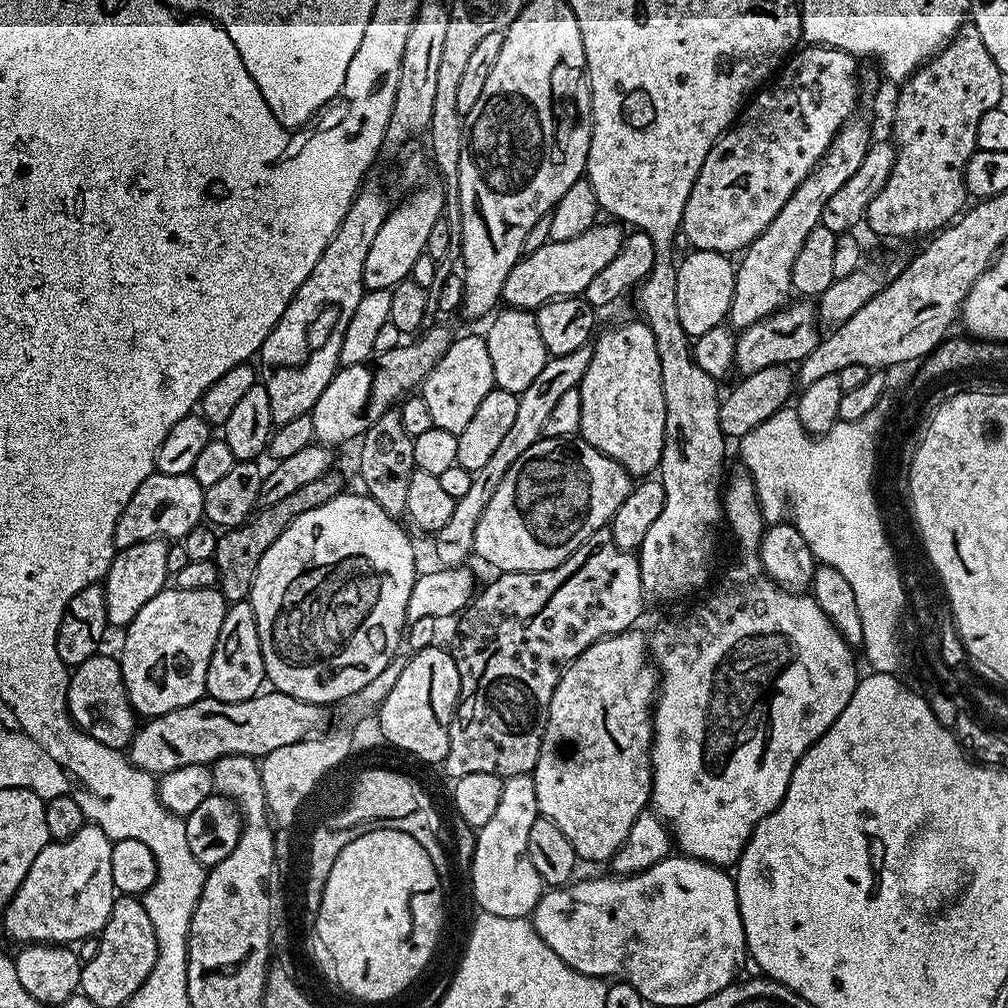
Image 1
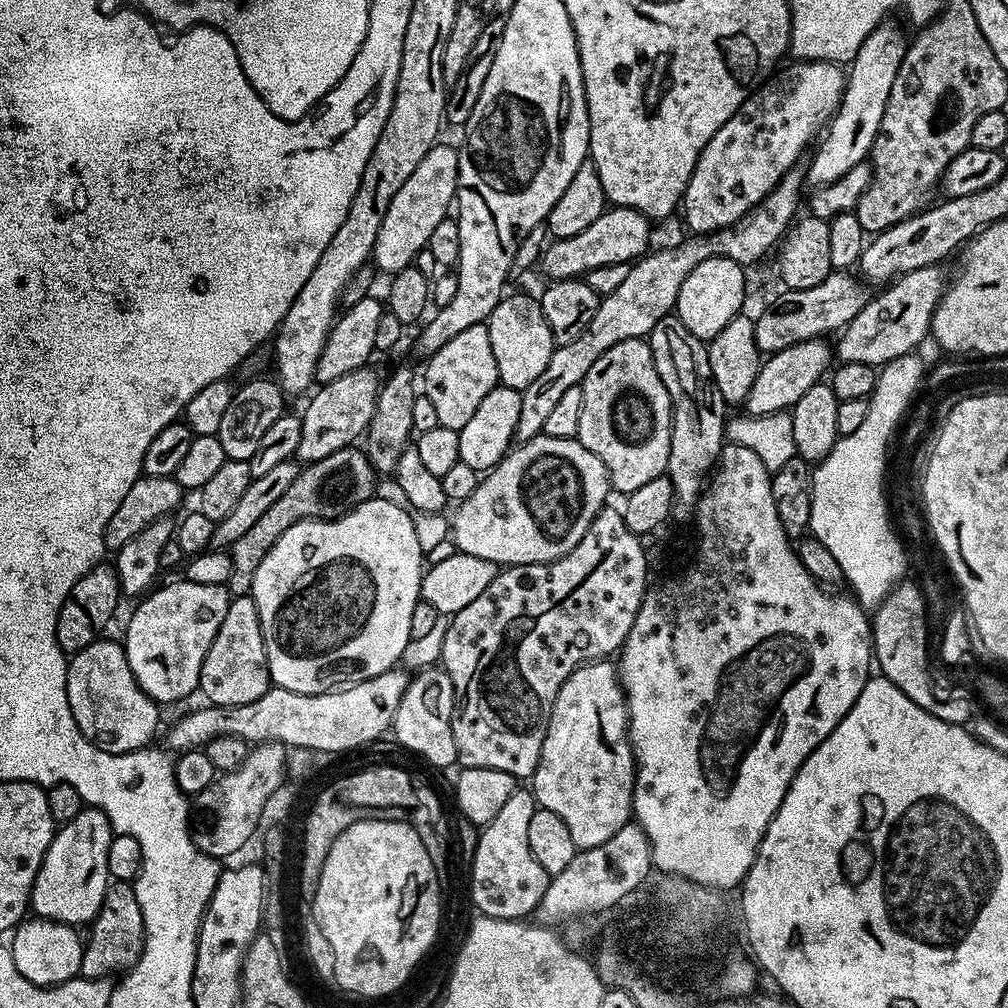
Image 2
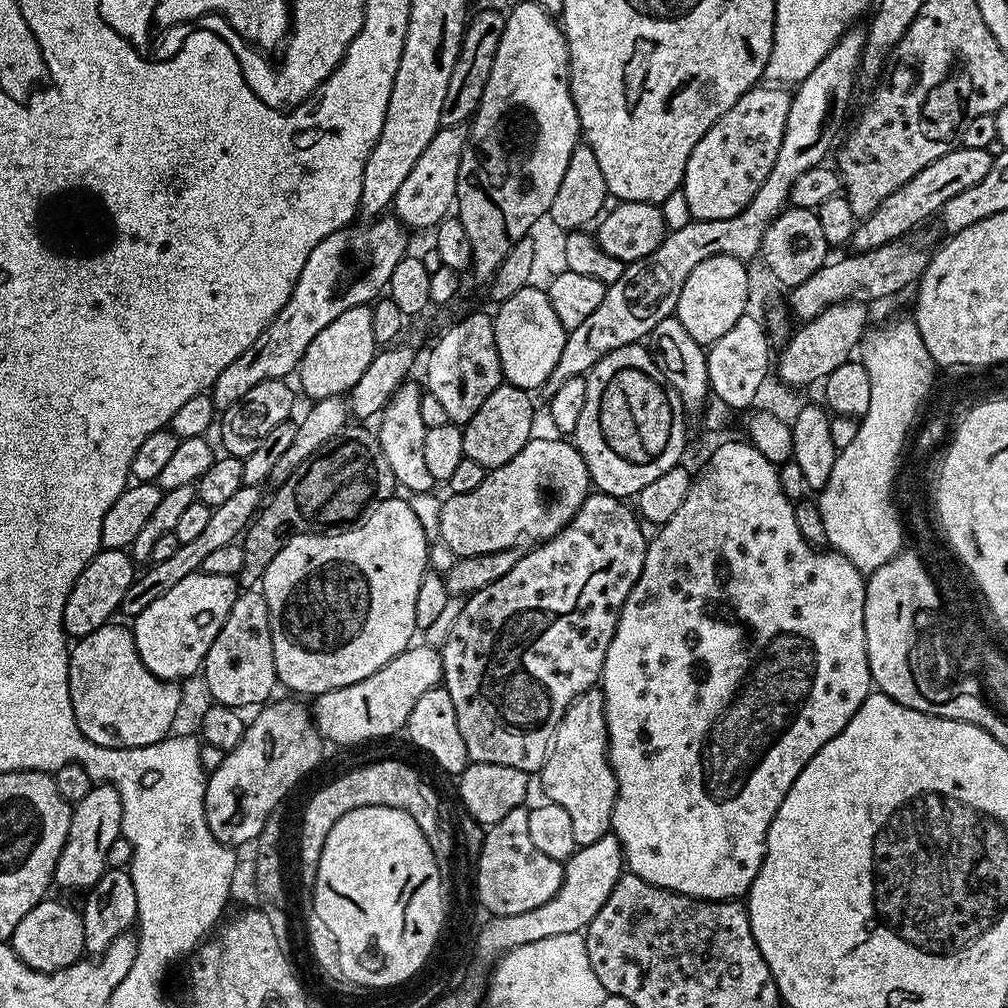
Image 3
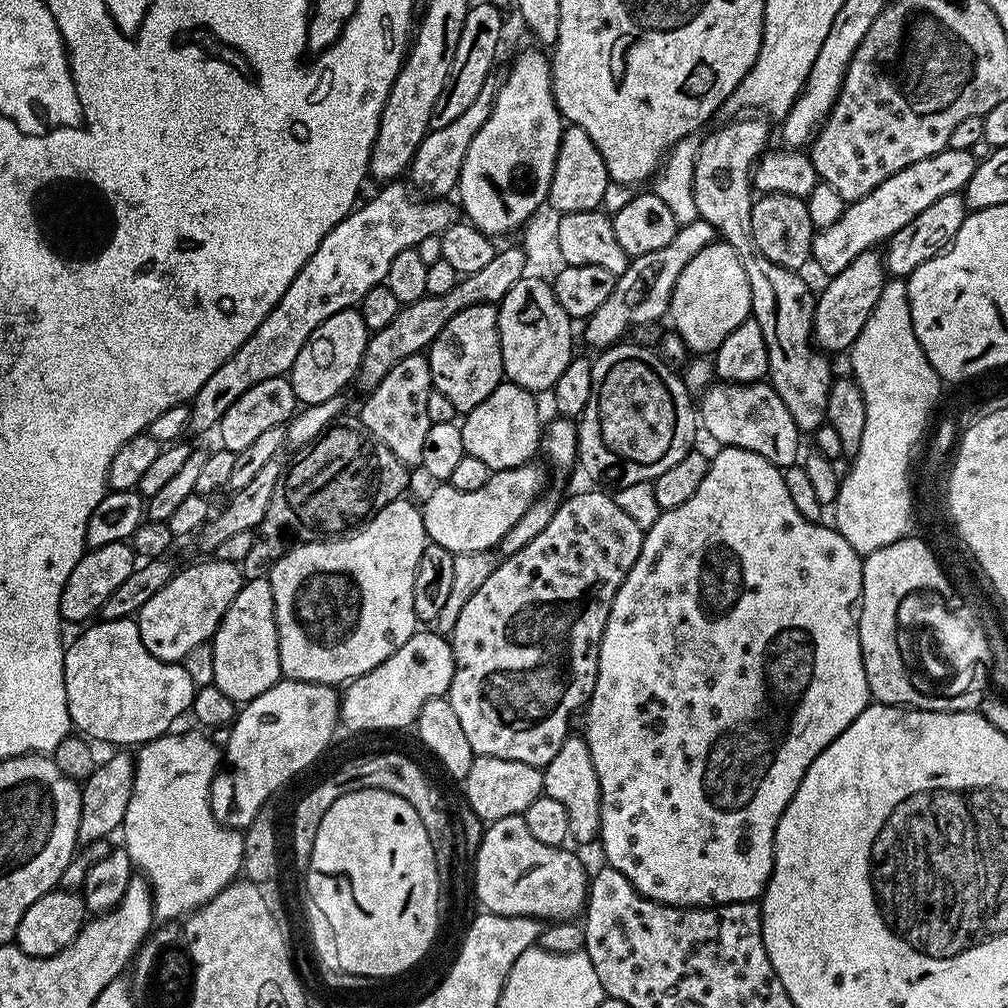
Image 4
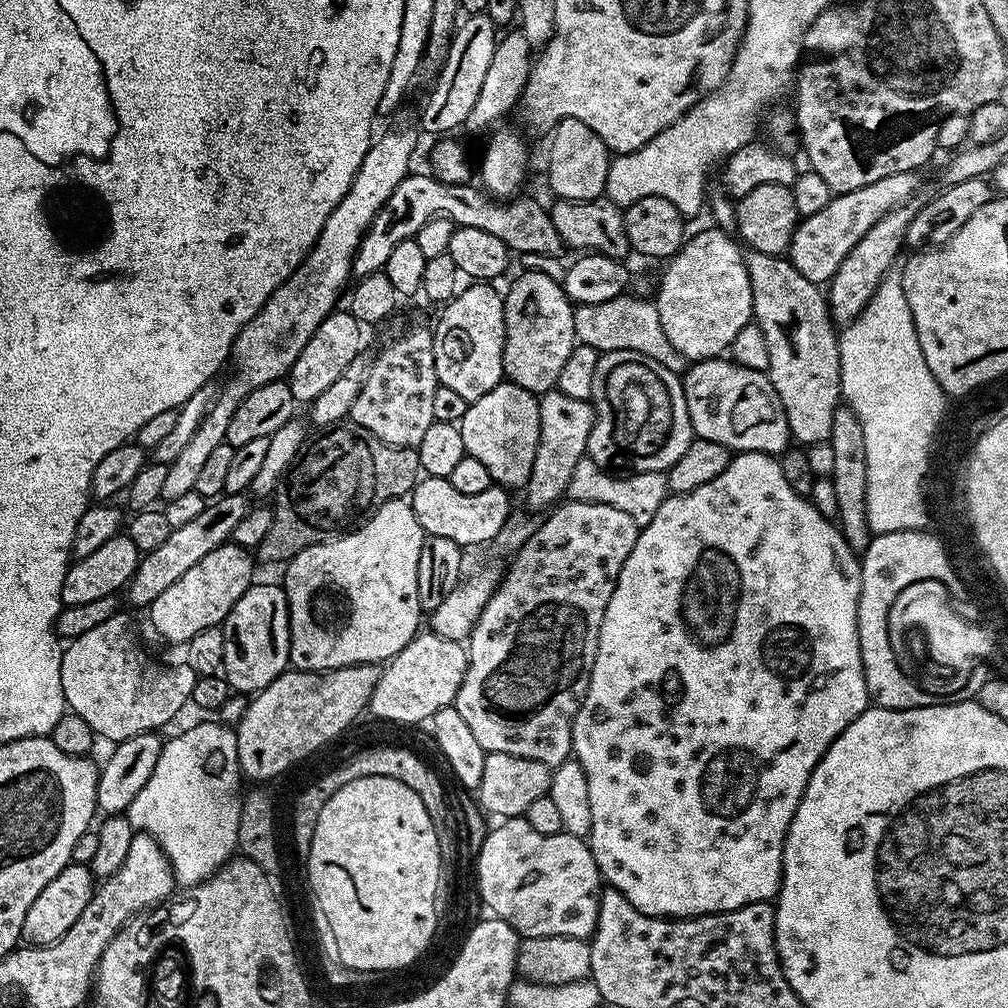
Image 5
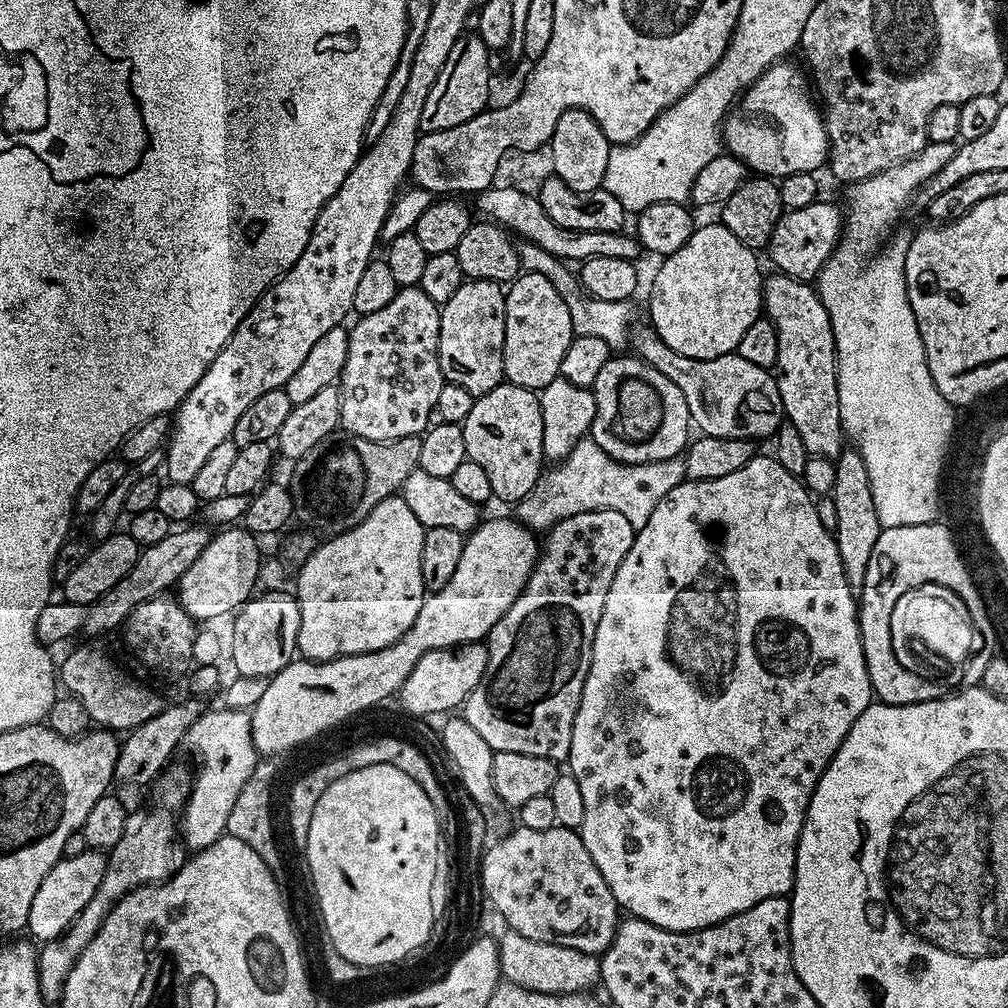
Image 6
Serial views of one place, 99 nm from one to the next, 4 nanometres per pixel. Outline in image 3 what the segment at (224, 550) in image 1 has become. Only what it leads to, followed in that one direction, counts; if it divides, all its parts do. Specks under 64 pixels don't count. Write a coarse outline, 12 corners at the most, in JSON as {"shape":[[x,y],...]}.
{"shape":[[345,427],[242,537],[255,589],[289,536],[347,525],[398,485],[379,439]]}

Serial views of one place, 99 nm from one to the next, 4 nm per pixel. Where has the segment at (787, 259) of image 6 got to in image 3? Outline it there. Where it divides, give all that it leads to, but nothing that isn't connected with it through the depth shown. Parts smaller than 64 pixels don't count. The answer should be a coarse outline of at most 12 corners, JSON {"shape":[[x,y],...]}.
{"shape":[[957,146],[863,217],[851,247],[907,237],[978,186],[993,153]]}

